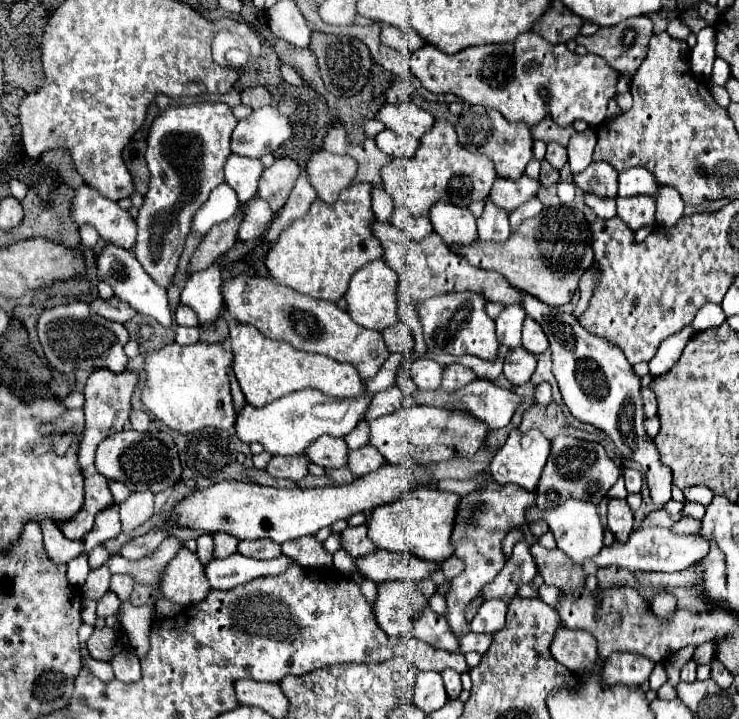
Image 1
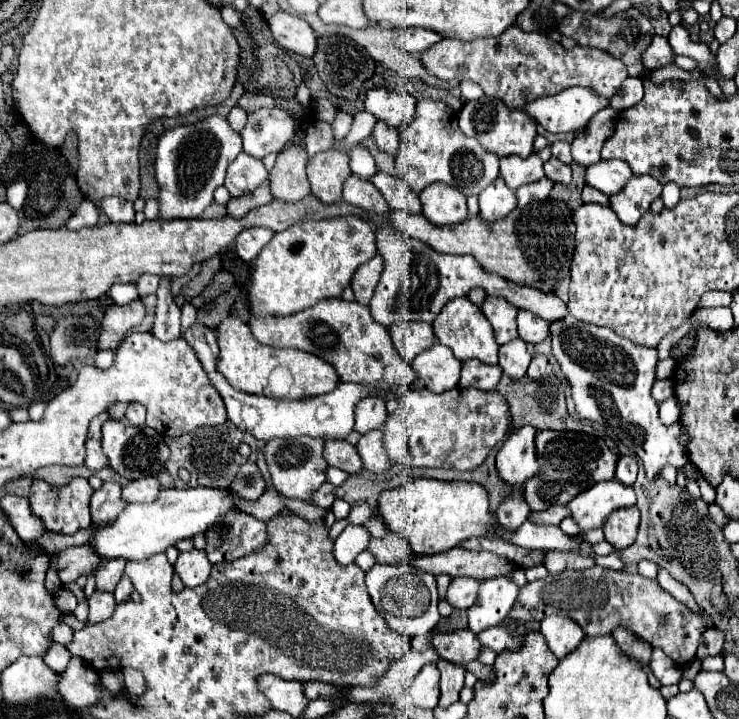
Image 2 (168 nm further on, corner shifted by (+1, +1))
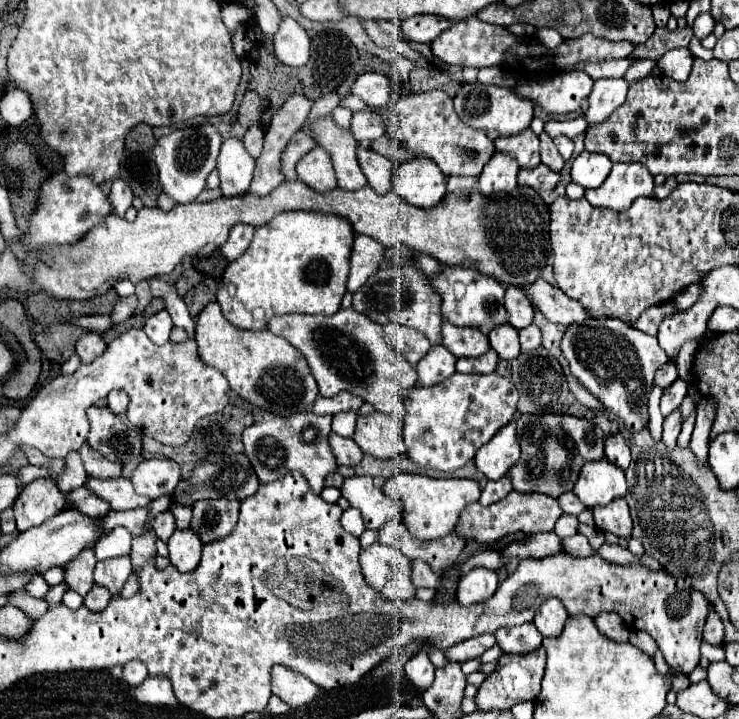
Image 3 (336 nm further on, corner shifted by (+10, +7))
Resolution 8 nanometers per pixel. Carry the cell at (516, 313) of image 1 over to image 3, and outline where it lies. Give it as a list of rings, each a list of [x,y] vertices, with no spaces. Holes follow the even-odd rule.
[[[442,265],[438,275],[430,275],[428,283],[436,295],[440,295],[442,319],[452,321],[456,327],[474,327],[488,335],[496,325],[508,323],[504,309],[504,285],[494,277],[476,273],[476,269],[464,269],[464,265]]]

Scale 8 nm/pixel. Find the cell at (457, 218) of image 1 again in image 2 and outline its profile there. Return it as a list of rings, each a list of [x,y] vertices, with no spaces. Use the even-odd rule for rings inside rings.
[[[433,183],[425,187],[419,199],[423,203],[423,215],[437,227],[457,225],[469,219],[463,193],[445,183]]]

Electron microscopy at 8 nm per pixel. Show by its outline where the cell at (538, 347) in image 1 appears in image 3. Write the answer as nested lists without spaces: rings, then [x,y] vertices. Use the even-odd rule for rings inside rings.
[[[508,287],[506,289],[506,311],[508,311],[508,323],[516,329],[522,329],[526,325],[532,323],[534,319],[534,307],[528,301],[528,297],[524,297],[522,289],[518,287]]]

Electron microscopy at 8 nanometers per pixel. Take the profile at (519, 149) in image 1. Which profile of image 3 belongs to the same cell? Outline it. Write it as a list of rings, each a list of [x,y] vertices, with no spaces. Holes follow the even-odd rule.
[[[462,83],[458,95],[454,97],[454,109],[464,123],[474,129],[482,129],[492,141],[502,135],[518,135],[532,123],[532,101],[520,101],[516,93],[508,87],[484,85],[484,83]]]

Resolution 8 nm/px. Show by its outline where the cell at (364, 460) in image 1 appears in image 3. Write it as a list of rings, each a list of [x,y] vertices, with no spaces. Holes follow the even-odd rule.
[[[380,411],[358,417],[354,441],[366,455],[374,455],[378,459],[394,457],[406,451],[402,439],[402,419],[384,415]]]

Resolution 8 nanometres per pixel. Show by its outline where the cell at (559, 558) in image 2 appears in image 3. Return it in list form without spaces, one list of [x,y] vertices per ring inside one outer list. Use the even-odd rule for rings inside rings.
[[[576,533],[574,537],[568,537],[562,543],[564,543],[564,551],[574,555],[574,557],[588,557],[588,555],[594,553],[588,539],[582,533]]]

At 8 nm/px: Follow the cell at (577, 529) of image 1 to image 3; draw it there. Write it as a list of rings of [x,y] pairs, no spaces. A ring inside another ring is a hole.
[[[606,459],[586,463],[574,485],[574,493],[586,507],[608,505],[612,499],[624,497],[626,489],[624,471]]]

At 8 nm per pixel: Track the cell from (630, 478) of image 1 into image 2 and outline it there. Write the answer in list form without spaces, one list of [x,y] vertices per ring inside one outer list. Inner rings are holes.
[[[619,457],[617,479],[625,485],[633,485],[635,477],[637,477],[637,459],[635,457]]]

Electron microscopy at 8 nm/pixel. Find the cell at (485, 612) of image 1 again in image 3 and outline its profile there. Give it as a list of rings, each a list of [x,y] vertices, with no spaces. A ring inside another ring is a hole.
[[[472,569],[470,573],[466,573],[460,581],[458,581],[458,589],[456,589],[456,599],[468,607],[472,603],[480,603],[488,597],[492,597],[492,593],[498,587],[498,573],[496,571],[488,571],[488,569]]]

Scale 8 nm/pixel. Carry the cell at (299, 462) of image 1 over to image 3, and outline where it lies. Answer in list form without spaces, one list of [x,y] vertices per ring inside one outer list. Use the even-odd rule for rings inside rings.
[[[312,411],[298,413],[292,417],[280,417],[264,413],[264,417],[256,423],[252,423],[242,433],[242,441],[246,447],[246,455],[262,483],[276,481],[284,477],[286,473],[298,469],[306,475],[310,487],[314,493],[320,493],[324,489],[324,479],[328,473],[336,471],[336,459],[328,445],[332,417],[330,415],[316,415]]]

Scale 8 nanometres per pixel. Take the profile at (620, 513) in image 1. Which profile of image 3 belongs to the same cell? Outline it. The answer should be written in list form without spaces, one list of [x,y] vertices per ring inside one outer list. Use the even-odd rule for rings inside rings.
[[[616,499],[616,501],[610,501],[608,505],[592,507],[592,513],[594,513],[594,523],[600,531],[604,533],[610,531],[618,537],[630,539],[632,517],[630,517],[626,499]]]

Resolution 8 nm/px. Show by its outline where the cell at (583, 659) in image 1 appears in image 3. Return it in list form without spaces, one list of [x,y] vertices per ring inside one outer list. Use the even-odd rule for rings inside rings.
[[[548,599],[540,605],[534,615],[534,625],[542,633],[542,637],[558,637],[568,619],[568,611],[560,603],[560,599]]]

